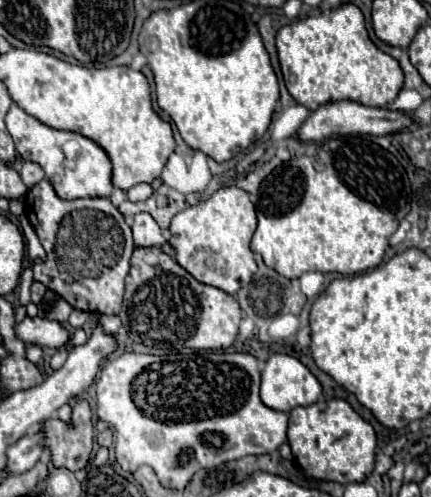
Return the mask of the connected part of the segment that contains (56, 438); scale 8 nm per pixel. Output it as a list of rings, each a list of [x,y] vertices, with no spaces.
[[[78,399],[74,409],[72,409],[72,423],[74,427],[68,427],[66,423],[62,423],[60,419],[48,419],[44,423],[44,431],[46,431],[46,447],[52,453],[52,461],[56,467],[68,467],[72,471],[76,469],[84,469],[92,457],[92,415],[90,415],[90,407],[86,401]]]

